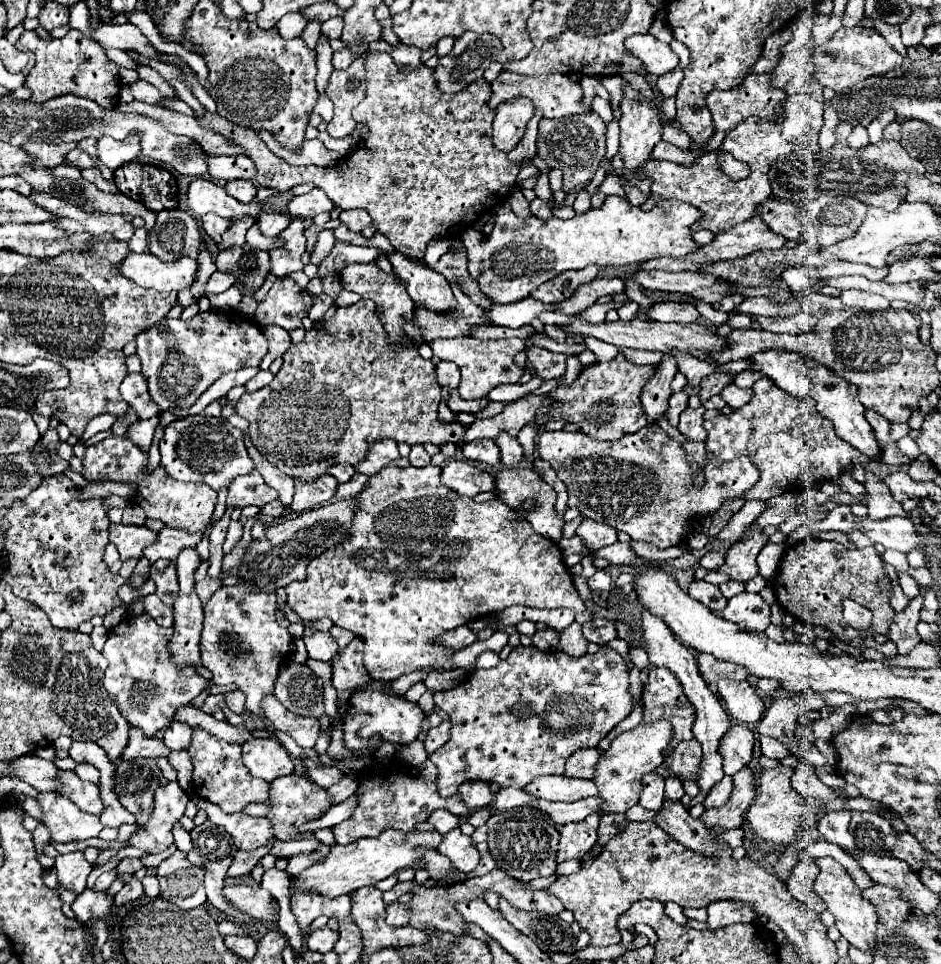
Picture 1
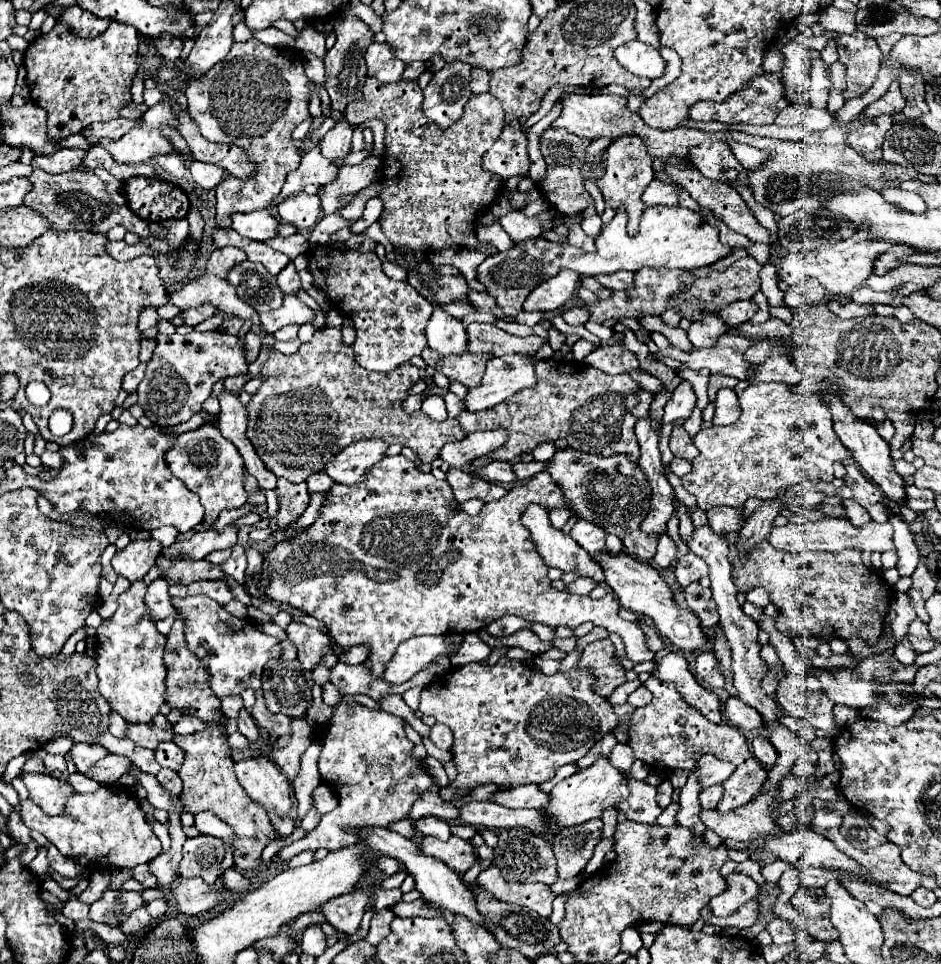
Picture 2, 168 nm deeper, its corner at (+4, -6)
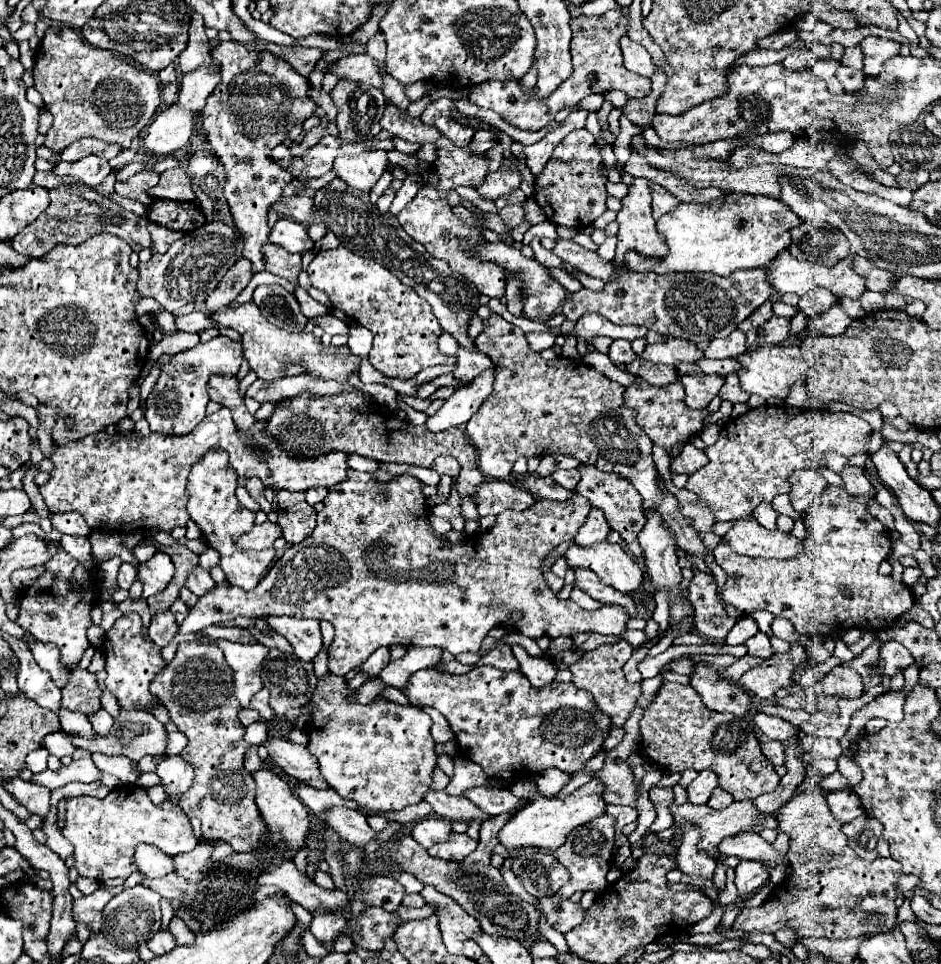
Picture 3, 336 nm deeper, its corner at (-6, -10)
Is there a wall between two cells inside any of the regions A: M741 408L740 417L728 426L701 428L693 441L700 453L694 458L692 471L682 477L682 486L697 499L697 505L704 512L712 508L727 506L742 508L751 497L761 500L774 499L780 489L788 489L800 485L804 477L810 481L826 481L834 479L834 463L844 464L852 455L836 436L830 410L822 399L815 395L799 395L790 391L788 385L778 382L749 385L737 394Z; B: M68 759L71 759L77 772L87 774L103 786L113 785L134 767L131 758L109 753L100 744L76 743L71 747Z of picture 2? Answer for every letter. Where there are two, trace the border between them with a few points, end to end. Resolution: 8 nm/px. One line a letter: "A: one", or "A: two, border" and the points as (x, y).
A: one
B: two, border (108, 751), (97, 761), (87, 773)

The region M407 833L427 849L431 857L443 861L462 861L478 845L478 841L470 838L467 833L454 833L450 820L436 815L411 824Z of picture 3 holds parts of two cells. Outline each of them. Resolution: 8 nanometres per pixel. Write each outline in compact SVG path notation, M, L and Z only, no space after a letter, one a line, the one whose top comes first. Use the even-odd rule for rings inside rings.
M436 815L416 821L407 829L412 839L427 850L436 843L448 840L451 832L453 831L450 820L436 817Z
M451 832L448 840L434 844L427 852L431 857L443 861L462 861L476 850L477 845L478 841L470 838L467 833Z

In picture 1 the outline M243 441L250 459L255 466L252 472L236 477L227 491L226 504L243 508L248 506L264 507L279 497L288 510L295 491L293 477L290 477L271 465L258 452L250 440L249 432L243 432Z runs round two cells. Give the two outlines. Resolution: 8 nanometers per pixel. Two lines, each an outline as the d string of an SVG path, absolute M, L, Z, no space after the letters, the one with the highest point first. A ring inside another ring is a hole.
M248 431L243 432L243 441L257 472L260 473L260 476L263 477L268 486L273 487L273 489L278 492L280 501L286 510L288 510L295 491L293 477L280 472L280 469L277 469L275 465L271 465L271 463L258 452L258 449L254 447L254 444L250 440Z
M256 468L252 472L236 477L227 491L226 504L243 508L248 506L264 507L277 499L278 492L268 486Z

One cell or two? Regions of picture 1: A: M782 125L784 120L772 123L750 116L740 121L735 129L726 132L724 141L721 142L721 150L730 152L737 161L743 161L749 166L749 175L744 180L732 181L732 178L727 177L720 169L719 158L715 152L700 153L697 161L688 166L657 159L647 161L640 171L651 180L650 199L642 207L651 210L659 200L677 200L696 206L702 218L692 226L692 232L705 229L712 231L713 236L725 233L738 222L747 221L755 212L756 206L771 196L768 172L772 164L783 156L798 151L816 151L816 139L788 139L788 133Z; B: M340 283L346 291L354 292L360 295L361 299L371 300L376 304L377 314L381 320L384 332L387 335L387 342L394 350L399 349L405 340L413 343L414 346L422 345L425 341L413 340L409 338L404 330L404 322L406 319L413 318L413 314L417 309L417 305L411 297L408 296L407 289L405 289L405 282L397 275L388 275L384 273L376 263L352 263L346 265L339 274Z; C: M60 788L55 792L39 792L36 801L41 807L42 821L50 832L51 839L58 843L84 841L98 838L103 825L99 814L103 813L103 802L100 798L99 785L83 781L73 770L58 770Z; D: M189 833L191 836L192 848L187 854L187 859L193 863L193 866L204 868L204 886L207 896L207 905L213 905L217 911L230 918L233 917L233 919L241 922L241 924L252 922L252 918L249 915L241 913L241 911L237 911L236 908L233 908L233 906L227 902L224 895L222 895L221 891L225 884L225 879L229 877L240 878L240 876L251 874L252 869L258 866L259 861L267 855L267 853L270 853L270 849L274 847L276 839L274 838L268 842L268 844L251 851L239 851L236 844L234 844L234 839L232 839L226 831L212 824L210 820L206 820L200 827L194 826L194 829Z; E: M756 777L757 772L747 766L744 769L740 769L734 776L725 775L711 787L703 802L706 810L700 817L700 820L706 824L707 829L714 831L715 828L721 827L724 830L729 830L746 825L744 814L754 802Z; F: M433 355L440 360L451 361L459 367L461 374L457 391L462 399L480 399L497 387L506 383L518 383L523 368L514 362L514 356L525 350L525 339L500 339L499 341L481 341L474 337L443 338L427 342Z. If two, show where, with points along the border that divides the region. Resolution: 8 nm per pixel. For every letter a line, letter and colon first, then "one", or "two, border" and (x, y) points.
A: one
B: one
C: two, border (56, 792), (66, 796), (85, 812), (98, 815)
D: two, border (238, 849), (233, 855), (232, 862), (226, 871), (227, 877)
E: two, border (733, 776), (731, 793), (727, 799), (719, 807), (711, 807), (706, 810)
F: one

